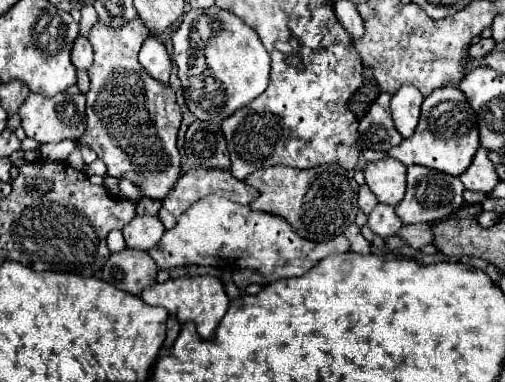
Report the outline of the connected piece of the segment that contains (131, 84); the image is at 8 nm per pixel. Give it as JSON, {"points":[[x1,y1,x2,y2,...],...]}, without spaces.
{"points":[[135,17,129,23,123,23,121,27,109,27,99,19,91,27,89,41,95,51,95,61,87,71,91,79,91,87,85,95,87,97,87,127,85,127,85,133,75,143,79,147,83,145,91,147,97,153,97,157,107,165,107,175,125,177,133,185,137,185,141,193,163,199,181,175,179,151,175,147,175,141,177,141,179,125,183,121,183,111,175,99,173,87,169,83,161,83,153,79,151,75,147,75,147,71,137,61,141,43,147,37,149,37,149,29,143,25,139,17]]}

